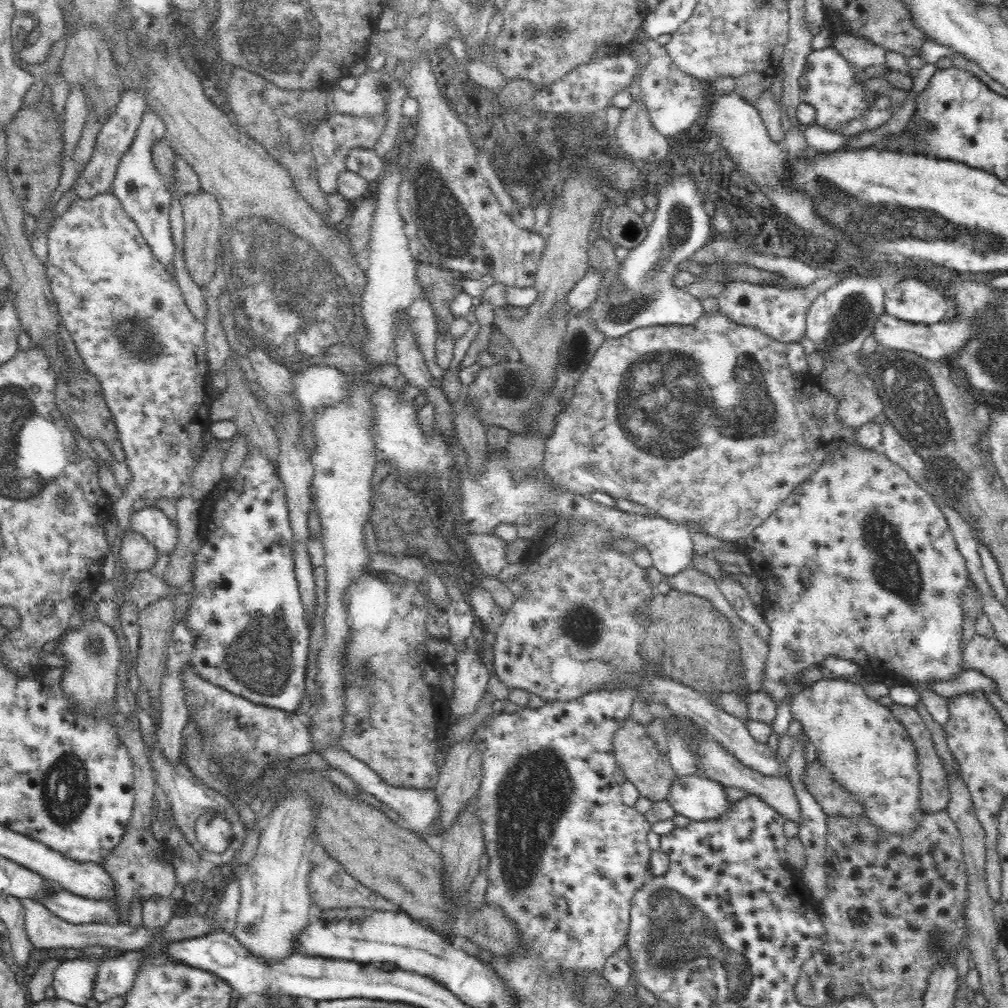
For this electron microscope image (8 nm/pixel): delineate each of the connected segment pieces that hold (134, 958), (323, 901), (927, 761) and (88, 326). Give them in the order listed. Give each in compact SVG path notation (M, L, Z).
M132 950L103 961L96 971L92 997L101 1003L115 996L125 996L132 988L138 970L144 964L144 958L144 950Z
M326 852L324 854L324 859L325 862L322 865L312 865L312 871L309 875L309 891L311 892L313 909L315 911L352 907L372 908L382 911L389 910L390 912L397 912L400 910L398 904L380 897L358 882L358 880L346 871L344 866L332 859Z
M894 703L888 708L892 711L892 715L906 727L906 731L908 731L908 735L910 735L914 747L916 747L918 773L920 773L921 811L928 812L929 814L944 811L947 809L950 798L949 776L945 771L942 759L936 750L930 729L926 726L926 723L922 720L922 717L915 707Z
M106 191L102 194L95 194L90 198L74 199L71 205L61 215L58 215L51 224L47 232L47 248L48 255L44 265L47 270L47 277L51 282L51 291L57 302L60 317L63 320L64 327L66 327L74 340L76 349L84 360L91 379L99 382L102 391L104 391L106 405L108 405L108 409L112 413L113 422L116 425L117 434L125 452L125 463L132 475L132 480L130 480L126 492L116 502L112 502L113 519L117 521L120 531L127 532L130 528L131 514L134 512L134 500L143 498L145 503L152 507L160 498L177 501L181 497L190 495L192 472L195 472L198 461L194 459L194 453L192 452L200 444L204 430L207 430L212 423L212 420L209 418L210 402L212 401L211 373L206 356L204 320L196 319L196 315L188 309L184 295L178 286L178 281L156 259L156 255L154 255L144 235L138 229L138 225L136 225L134 219L127 215L122 203L114 192Z

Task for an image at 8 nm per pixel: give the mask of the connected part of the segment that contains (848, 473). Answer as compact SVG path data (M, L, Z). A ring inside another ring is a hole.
M854 444L850 448L844 448L842 452L832 454L826 461L808 481L796 486L790 496L780 502L776 510L746 538L748 547L745 554L750 560L752 572L761 577L766 587L762 609L765 621L771 628L770 638L766 642L769 645L769 652L760 691L768 693L778 706L796 686L795 680L805 668L812 664L820 666L828 657L856 662L862 667L863 673L879 676L883 680L889 680L890 677L912 683L955 680L962 672L963 651L960 649L960 639L963 609L960 600L962 600L962 590L969 582L969 572L942 509L936 504L933 494L924 490L906 470L886 456L881 448L868 449L860 444ZM804 568L810 571L811 577L808 580L800 577L800 570Z

